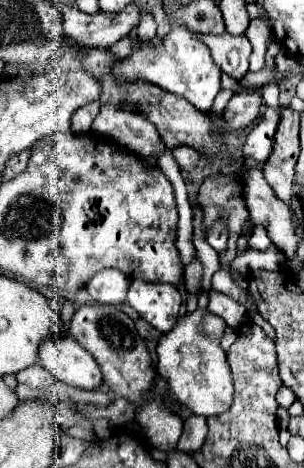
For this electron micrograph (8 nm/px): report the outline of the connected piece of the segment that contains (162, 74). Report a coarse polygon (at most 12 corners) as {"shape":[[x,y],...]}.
{"shape":[[185,27],[117,59],[117,81],[147,81],[209,111],[221,69]]}

